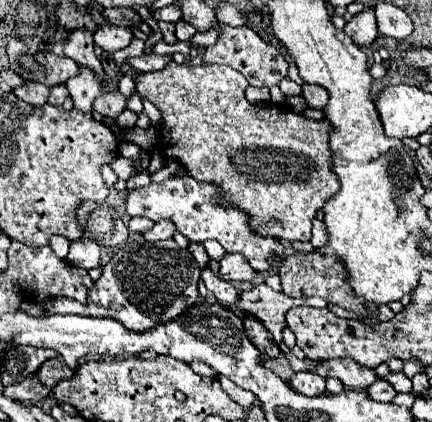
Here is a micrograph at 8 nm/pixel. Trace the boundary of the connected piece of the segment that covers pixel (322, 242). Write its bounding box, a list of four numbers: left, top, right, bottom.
[310,220,328,248]

